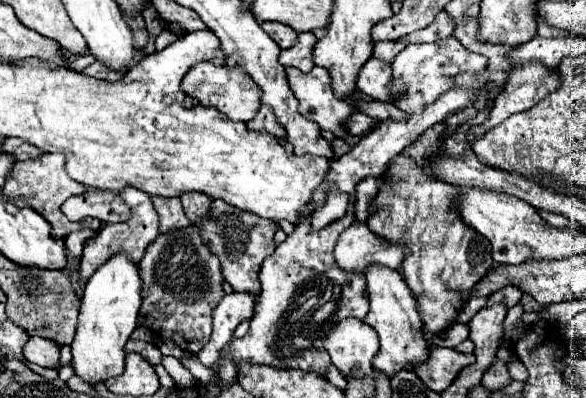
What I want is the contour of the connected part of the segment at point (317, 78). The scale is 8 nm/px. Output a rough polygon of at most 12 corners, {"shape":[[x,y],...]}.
{"shape":[[324,67],[286,69],[298,111],[348,137],[344,121],[356,111],[340,101]]}

